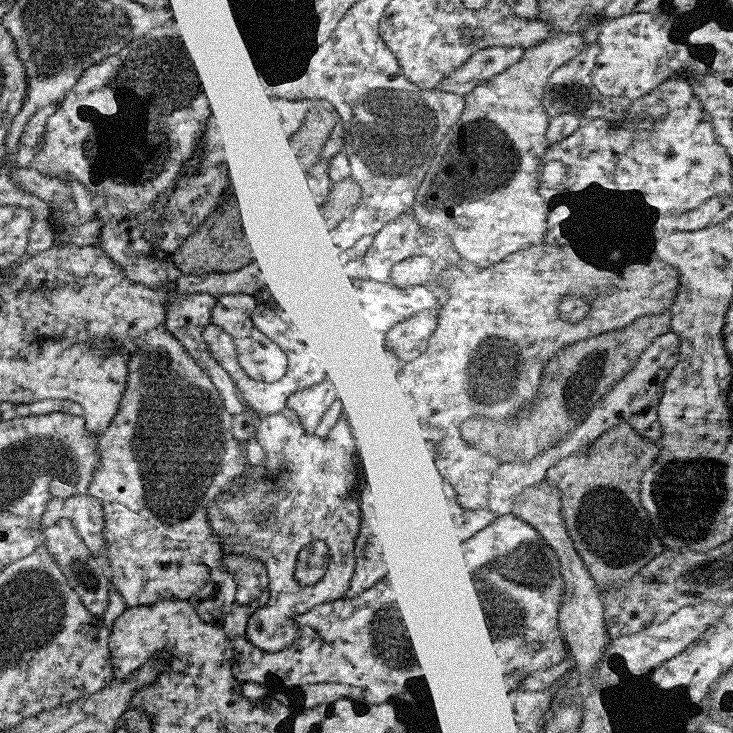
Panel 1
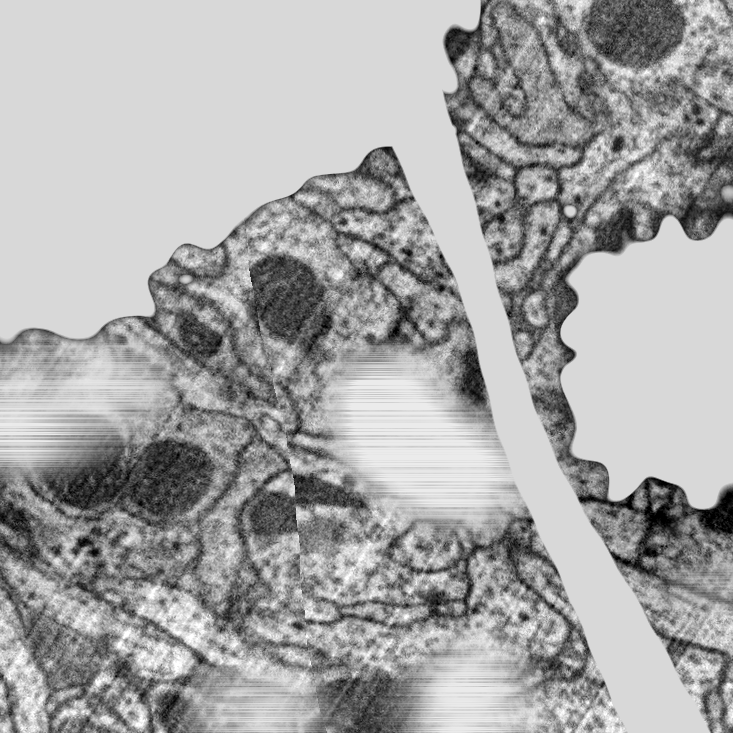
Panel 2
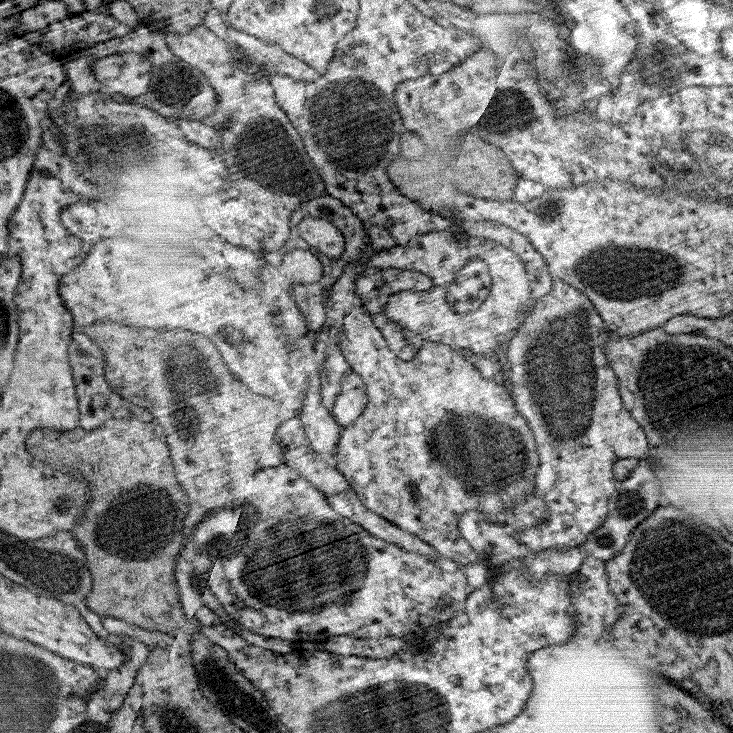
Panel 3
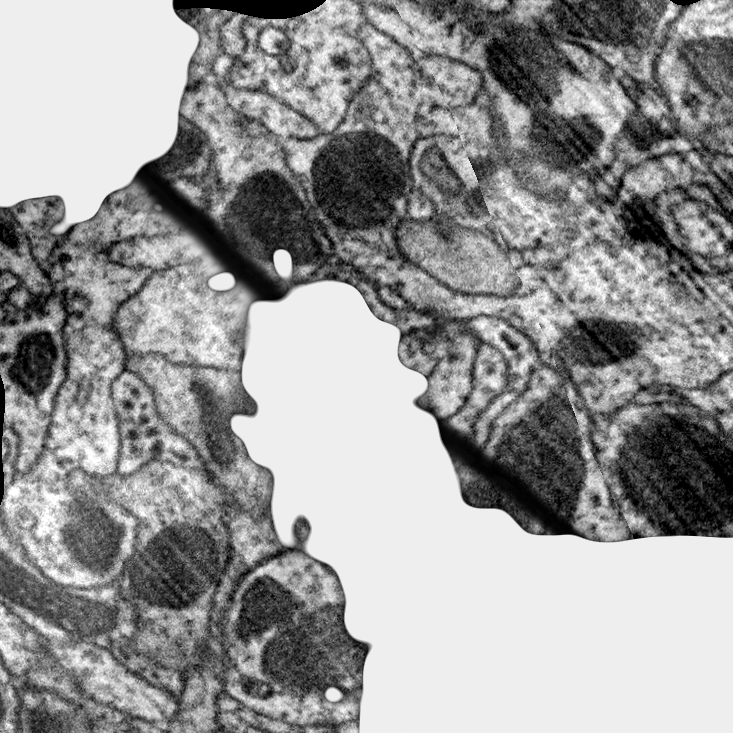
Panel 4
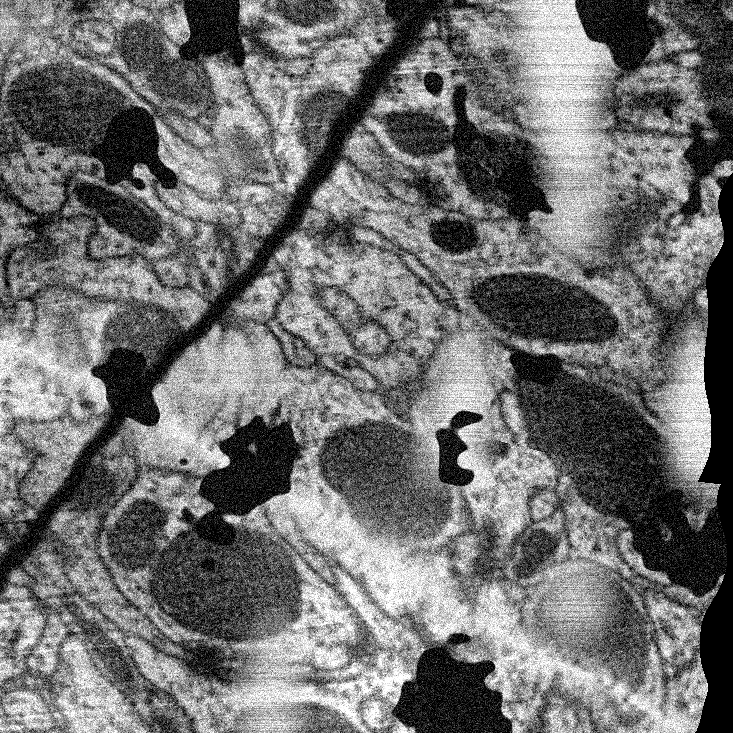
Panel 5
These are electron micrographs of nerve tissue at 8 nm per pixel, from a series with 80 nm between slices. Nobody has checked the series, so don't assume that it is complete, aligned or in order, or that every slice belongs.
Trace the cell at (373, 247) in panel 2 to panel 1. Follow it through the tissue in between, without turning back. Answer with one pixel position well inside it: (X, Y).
(405, 340)

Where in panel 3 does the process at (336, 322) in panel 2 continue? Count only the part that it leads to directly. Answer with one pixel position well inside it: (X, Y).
(261, 332)

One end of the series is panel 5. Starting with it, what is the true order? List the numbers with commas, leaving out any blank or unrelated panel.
5, 3, 4, 1, 2

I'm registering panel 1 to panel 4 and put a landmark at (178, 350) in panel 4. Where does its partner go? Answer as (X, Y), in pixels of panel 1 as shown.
(625, 317)

